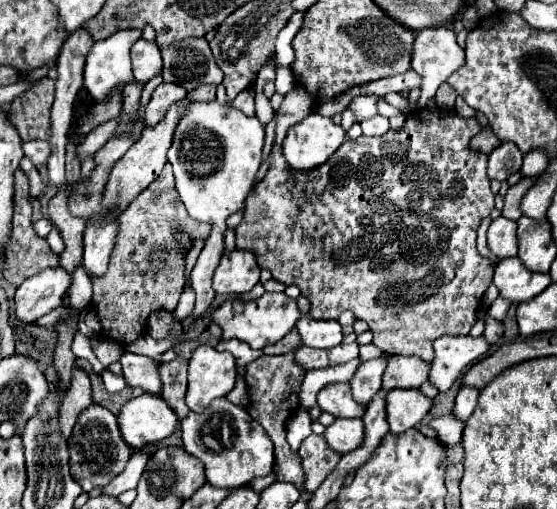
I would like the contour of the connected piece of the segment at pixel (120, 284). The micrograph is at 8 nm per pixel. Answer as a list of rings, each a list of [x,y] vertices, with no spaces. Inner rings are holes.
[[[167,163],[163,173],[123,211],[121,231],[115,243],[117,249],[111,255],[107,273],[97,279],[91,277],[91,305],[97,311],[103,337],[127,347],[147,333],[147,319],[153,311],[175,311],[185,285],[185,251],[177,251],[179,241],[175,237],[179,233],[195,243],[197,239],[207,239],[211,227],[187,215],[175,191],[173,171]]]

